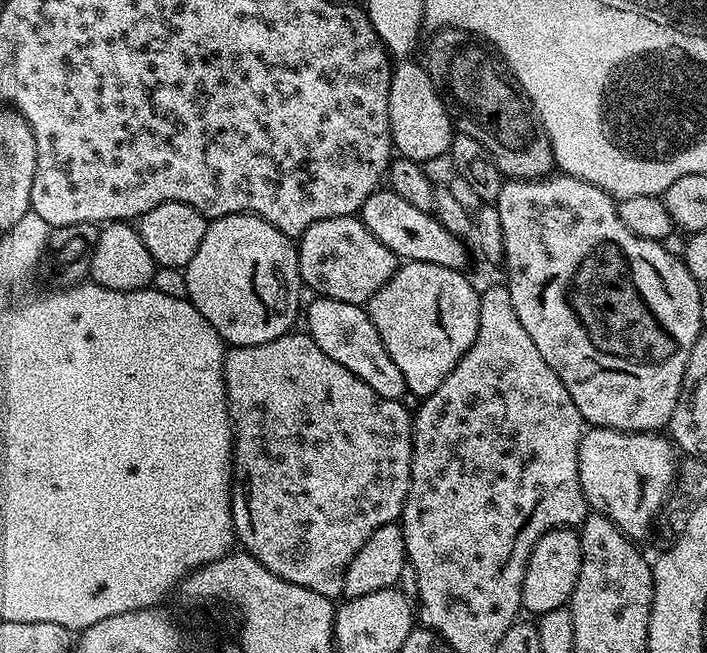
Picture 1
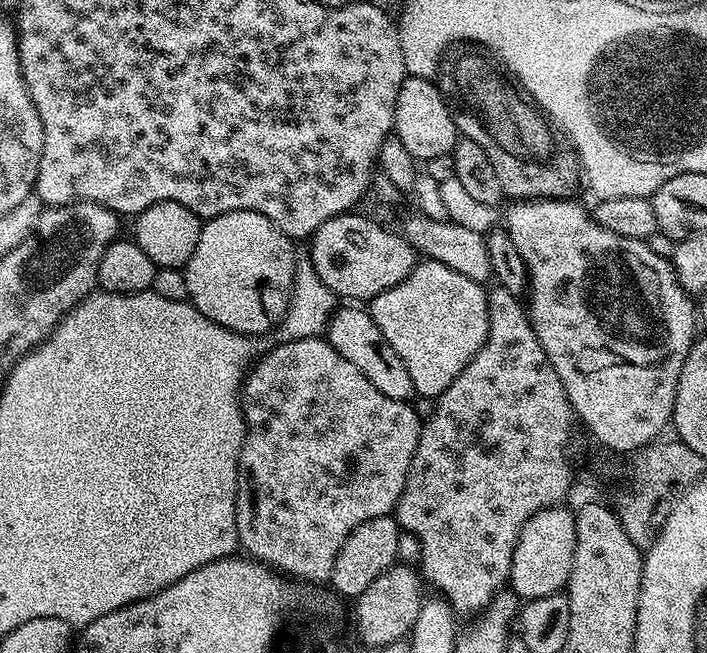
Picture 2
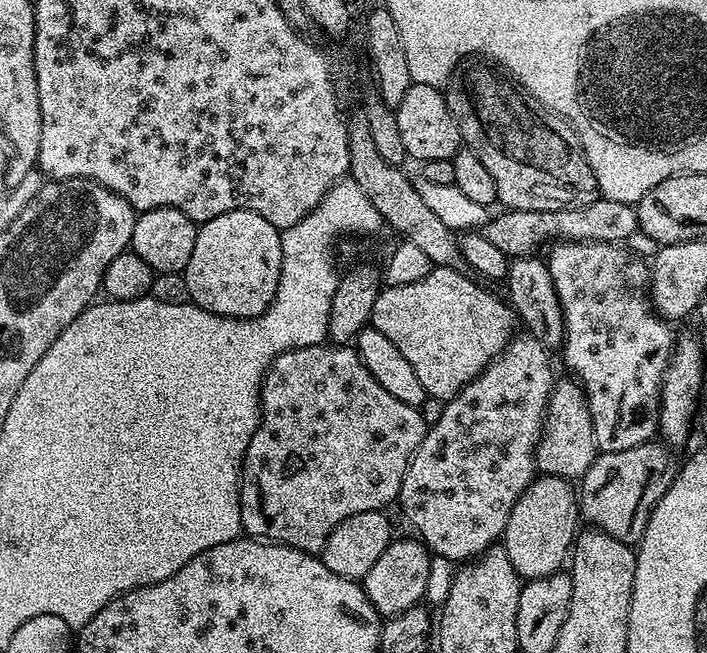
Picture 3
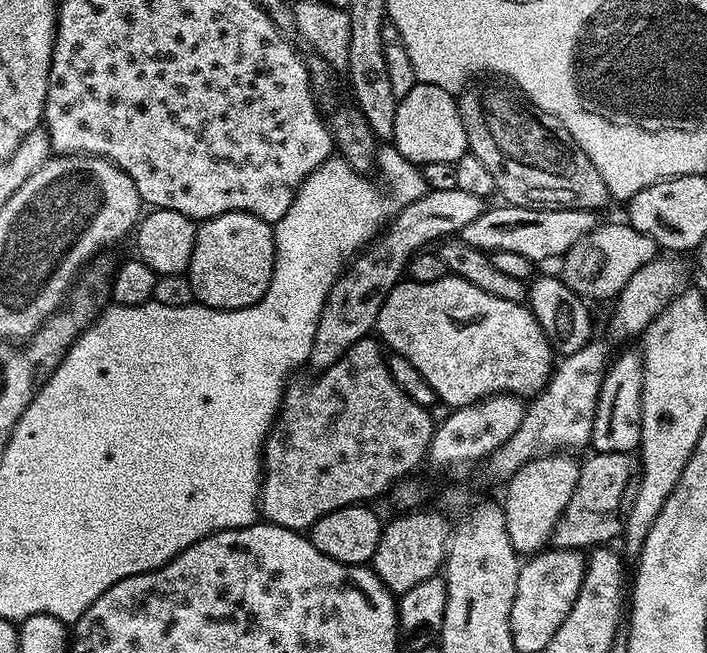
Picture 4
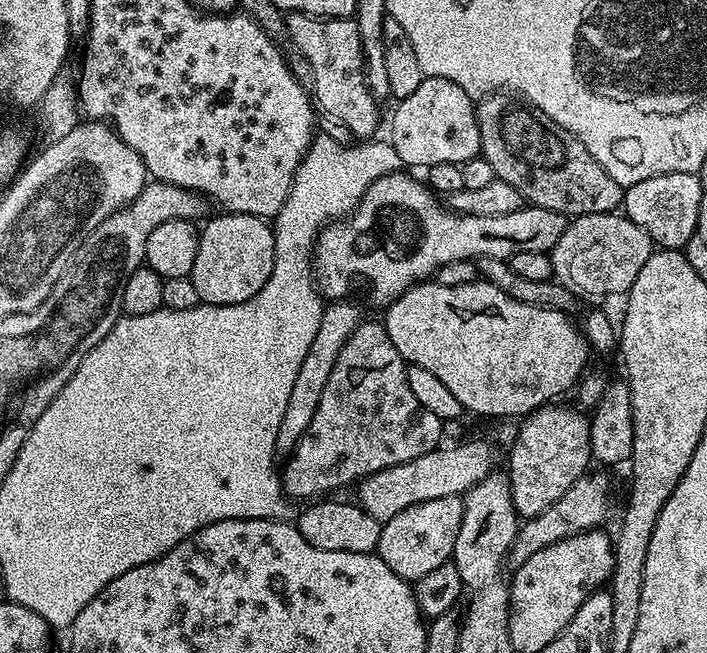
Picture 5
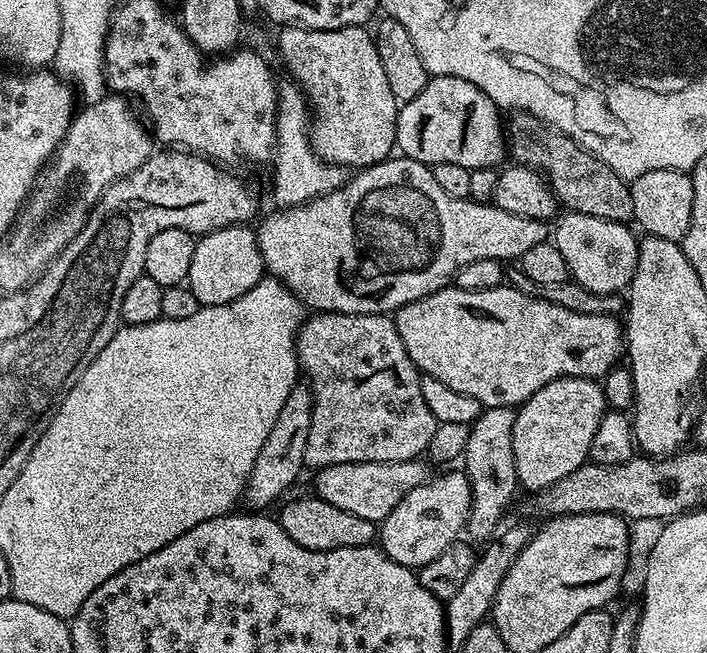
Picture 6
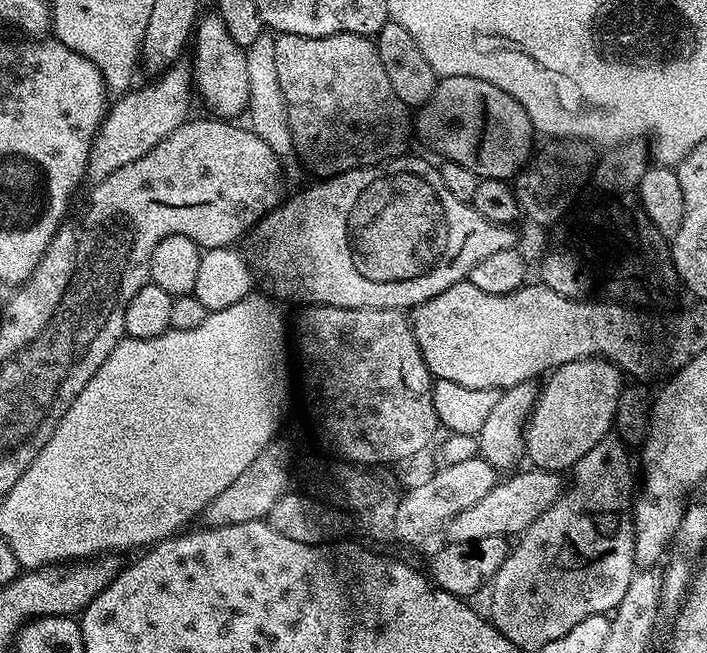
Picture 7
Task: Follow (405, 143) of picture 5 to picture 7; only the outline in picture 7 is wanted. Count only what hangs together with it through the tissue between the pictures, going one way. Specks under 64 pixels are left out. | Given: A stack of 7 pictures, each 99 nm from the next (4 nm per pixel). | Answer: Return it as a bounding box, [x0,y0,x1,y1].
[414,76,534,180]

